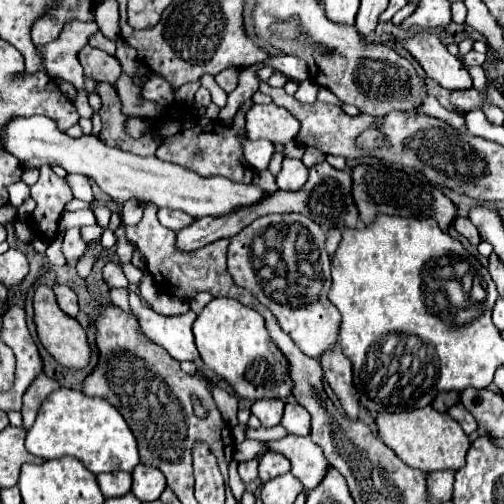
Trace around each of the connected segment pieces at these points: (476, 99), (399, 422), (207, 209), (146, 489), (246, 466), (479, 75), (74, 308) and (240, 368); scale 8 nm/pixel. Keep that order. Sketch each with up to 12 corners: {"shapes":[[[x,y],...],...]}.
{"shapes":[[[452,91],[452,105],[464,113],[482,103],[482,95],[470,91]],[[432,405],[380,413],[382,441],[412,469],[458,471],[470,439]],[[12,117],[2,143],[22,167],[60,165],[116,205],[152,201],[226,215],[264,191]],[[142,463],[132,471],[132,493],[140,501],[156,501],[166,479]],[[258,459],[238,465],[238,473],[244,483],[258,477]],[[466,67],[478,91],[486,89],[486,73],[482,67]],[[54,285],[60,309],[78,315],[78,297],[68,285]],[[212,299],[202,361],[242,399],[288,399],[290,363],[264,317]]]}

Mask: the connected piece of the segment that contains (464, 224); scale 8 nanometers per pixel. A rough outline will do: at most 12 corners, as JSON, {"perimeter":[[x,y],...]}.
{"perimeter":[[458,217],[454,227],[472,245],[482,241],[470,219]]}

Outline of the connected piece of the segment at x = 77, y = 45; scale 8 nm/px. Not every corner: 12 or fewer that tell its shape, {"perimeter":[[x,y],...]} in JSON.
{"perimeter":[[66,23],[62,35],[36,45],[52,79],[76,85],[80,117],[94,117],[86,99],[78,53],[98,31],[96,23]]}

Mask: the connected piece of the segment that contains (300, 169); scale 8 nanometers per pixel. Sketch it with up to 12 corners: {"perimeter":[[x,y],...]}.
{"perimeter":[[284,157],[278,189],[298,191],[308,179],[300,159]]}

